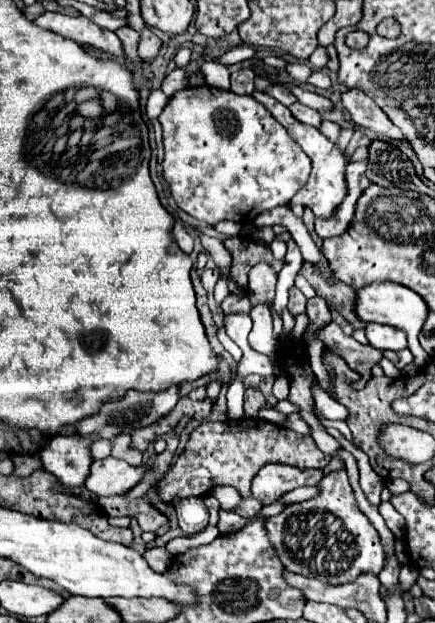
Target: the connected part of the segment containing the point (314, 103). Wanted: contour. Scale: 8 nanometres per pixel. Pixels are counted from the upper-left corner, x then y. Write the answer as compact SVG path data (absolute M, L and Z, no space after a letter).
M287 84L287 86L291 88L291 92L297 96L297 100L299 100L301 104L305 104L305 106L309 106L309 108L317 110L317 112L333 110L331 100L327 100L327 98L323 98L323 96L319 96L319 94L315 94L315 92L311 92L311 90L301 90L299 86L293 86L293 84Z

